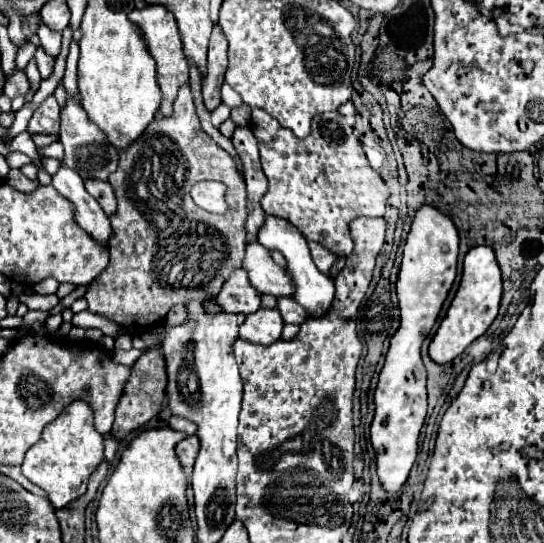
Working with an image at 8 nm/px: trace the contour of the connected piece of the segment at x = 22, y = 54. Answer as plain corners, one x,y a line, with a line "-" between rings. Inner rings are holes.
33,42
23,44
23,46
19,48
19,52
17,52
17,68
25,68
25,66
27,66
27,62
33,58
35,50
37,50
37,46
35,46

